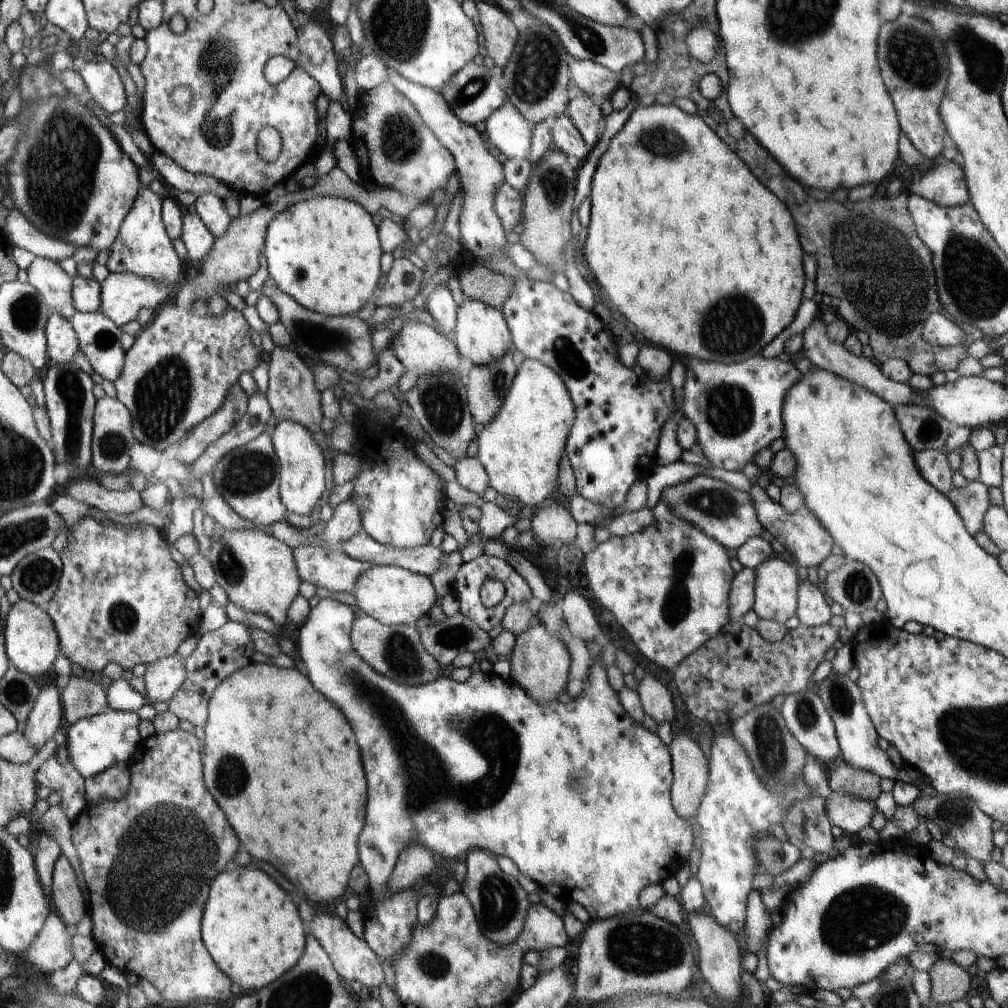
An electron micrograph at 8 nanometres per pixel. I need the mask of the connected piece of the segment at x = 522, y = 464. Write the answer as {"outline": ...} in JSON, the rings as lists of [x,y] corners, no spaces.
{"outline":[[[524,360],[500,410],[476,436],[477,460],[488,474],[489,487],[532,512],[555,497],[560,458],[574,418],[574,404],[560,376],[536,360]]]}

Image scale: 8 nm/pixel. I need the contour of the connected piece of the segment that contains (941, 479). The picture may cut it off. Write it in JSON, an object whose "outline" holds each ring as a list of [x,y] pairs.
{"outline":[[[922,450],[912,454],[920,475],[944,496],[955,488],[952,480],[953,471],[942,451]]]}

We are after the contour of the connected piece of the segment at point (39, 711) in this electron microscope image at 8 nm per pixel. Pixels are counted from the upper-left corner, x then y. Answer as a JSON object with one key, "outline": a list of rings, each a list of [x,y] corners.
{"outline":[[[57,679],[40,690],[40,695],[34,704],[26,728],[24,738],[42,749],[44,744],[53,738],[58,728],[63,728],[62,700],[60,700],[60,689],[64,680]]]}

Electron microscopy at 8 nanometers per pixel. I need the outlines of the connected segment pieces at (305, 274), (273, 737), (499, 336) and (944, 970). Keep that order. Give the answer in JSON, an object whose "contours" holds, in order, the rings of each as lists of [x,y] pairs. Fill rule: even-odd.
{"contours":[[[[322,196],[302,200],[276,214],[266,230],[263,254],[270,280],[294,302],[328,317],[356,315],[371,300],[381,276],[381,256],[377,227],[360,204],[341,197]]],[[[253,662],[247,668],[232,673],[218,684],[218,688],[210,698],[209,716],[204,726],[204,734],[206,736],[205,755],[201,760],[205,786],[218,805],[226,804],[224,810],[228,814],[228,820],[230,820],[236,836],[240,838],[240,842],[248,848],[248,852],[264,862],[276,864],[278,872],[284,872],[284,876],[288,876],[288,880],[292,880],[294,884],[300,882],[300,886],[304,888],[306,896],[312,900],[312,903],[322,904],[322,902],[332,902],[332,900],[340,898],[346,890],[350,870],[358,862],[358,834],[364,826],[364,808],[366,808],[366,794],[368,794],[366,792],[368,790],[366,778],[364,778],[364,770],[362,770],[362,760],[360,760],[360,750],[358,750],[356,738],[354,738],[346,718],[320,692],[316,692],[312,688],[310,680],[306,676],[302,676],[298,670],[294,670],[294,668],[282,670],[273,664]],[[240,804],[256,804],[256,806],[250,808],[252,810],[250,812],[246,806],[240,806]]],[[[466,296],[463,303],[457,306],[457,328],[452,342],[457,352],[468,358],[474,366],[496,362],[500,360],[500,356],[504,356],[504,352],[508,352],[508,348],[513,347],[512,334],[502,312],[488,304],[469,300]]],[[[939,957],[928,974],[931,981],[931,1000],[948,1003],[967,999],[972,994],[972,977],[968,970],[952,959]]]]}

